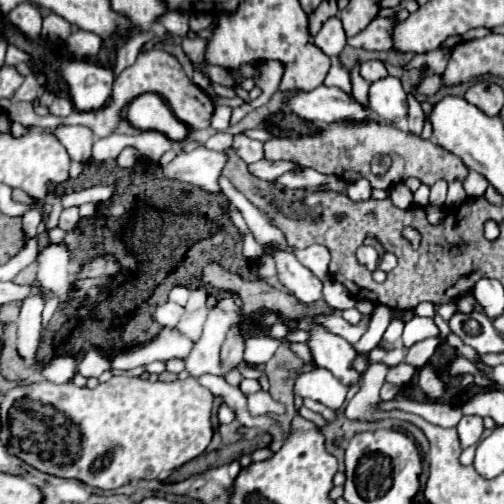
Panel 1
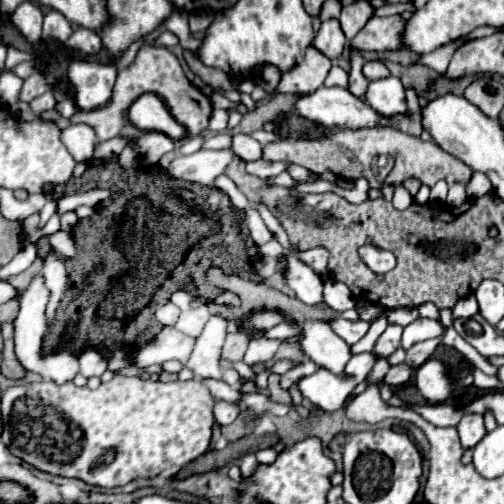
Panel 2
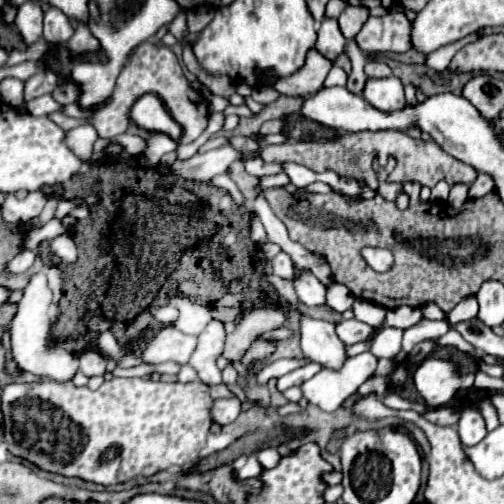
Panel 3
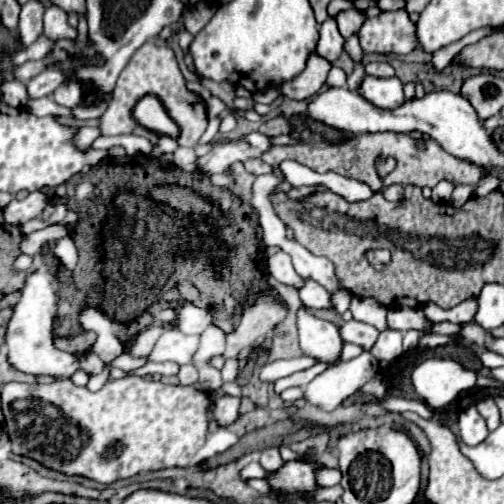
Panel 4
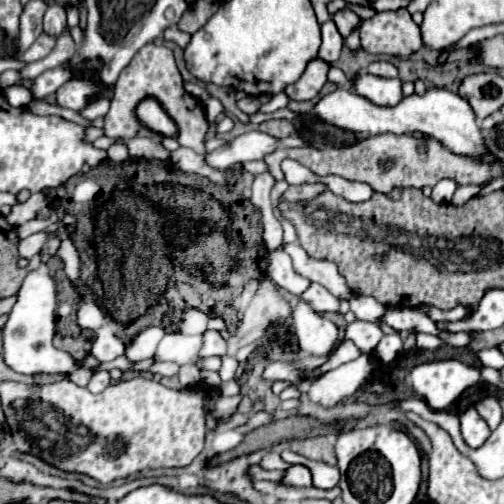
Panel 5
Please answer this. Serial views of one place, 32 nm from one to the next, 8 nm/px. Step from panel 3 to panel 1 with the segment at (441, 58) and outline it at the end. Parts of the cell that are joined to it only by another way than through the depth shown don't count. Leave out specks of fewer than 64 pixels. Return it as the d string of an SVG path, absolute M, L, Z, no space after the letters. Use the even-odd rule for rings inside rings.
M450 48L448 50L434 50L430 54L416 54L408 64L404 64L402 68L404 70L410 70L410 68L420 68L420 66L428 66L434 74L442 74L444 72L444 64L448 62L448 56L450 56Z

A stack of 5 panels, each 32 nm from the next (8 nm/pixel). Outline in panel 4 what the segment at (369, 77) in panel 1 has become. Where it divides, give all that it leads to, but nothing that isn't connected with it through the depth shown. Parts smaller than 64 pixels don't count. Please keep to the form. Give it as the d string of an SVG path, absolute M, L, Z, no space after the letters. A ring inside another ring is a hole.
M370 62L366 64L366 74L376 78L390 78L394 76L394 68L388 62Z

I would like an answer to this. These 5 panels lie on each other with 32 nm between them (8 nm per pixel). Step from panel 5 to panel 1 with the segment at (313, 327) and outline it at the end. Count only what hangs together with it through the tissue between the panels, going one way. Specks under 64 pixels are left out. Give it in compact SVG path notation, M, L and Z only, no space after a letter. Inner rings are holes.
M314 328L306 344L310 346L316 364L330 370L338 380L348 386L356 386L362 382L362 374L352 368L352 362L358 358L358 352L352 344L340 340L340 336L324 332L324 328Z

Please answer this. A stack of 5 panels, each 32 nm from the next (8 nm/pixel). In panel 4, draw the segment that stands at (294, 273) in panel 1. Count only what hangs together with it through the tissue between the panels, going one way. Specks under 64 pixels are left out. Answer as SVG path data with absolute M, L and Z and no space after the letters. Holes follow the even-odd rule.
M306 278L304 286L298 290L300 300L308 308L330 308L330 292L316 280Z

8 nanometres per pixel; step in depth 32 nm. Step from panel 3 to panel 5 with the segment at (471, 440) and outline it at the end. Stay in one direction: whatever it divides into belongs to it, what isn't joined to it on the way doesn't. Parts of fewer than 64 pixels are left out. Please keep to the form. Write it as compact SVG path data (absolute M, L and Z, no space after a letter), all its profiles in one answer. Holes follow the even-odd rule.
M472 406L460 414L460 430L462 430L464 442L470 448L478 448L490 436L490 428L488 428L486 420Z

